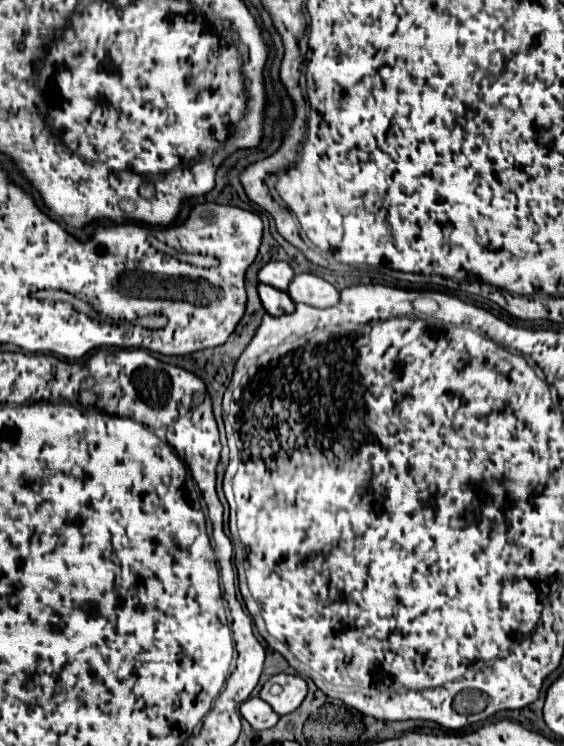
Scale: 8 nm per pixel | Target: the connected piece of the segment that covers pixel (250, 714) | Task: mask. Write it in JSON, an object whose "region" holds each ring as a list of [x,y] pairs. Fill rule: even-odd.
{"region":[[[258,696],[256,698],[250,698],[246,700],[242,706],[240,706],[240,714],[250,722],[250,726],[254,730],[266,730],[266,728],[272,728],[276,722],[278,722],[278,714],[272,710],[272,706],[264,700],[260,700]]]}

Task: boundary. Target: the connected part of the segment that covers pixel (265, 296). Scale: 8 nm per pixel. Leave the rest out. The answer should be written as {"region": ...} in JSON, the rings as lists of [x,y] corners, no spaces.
{"region":[[[260,284],[258,286],[258,292],[260,292],[260,300],[262,300],[262,306],[266,308],[268,314],[272,316],[282,316],[282,314],[292,314],[294,312],[294,300],[288,296],[288,292],[284,290],[278,290],[274,286],[268,286],[268,284]]]}

